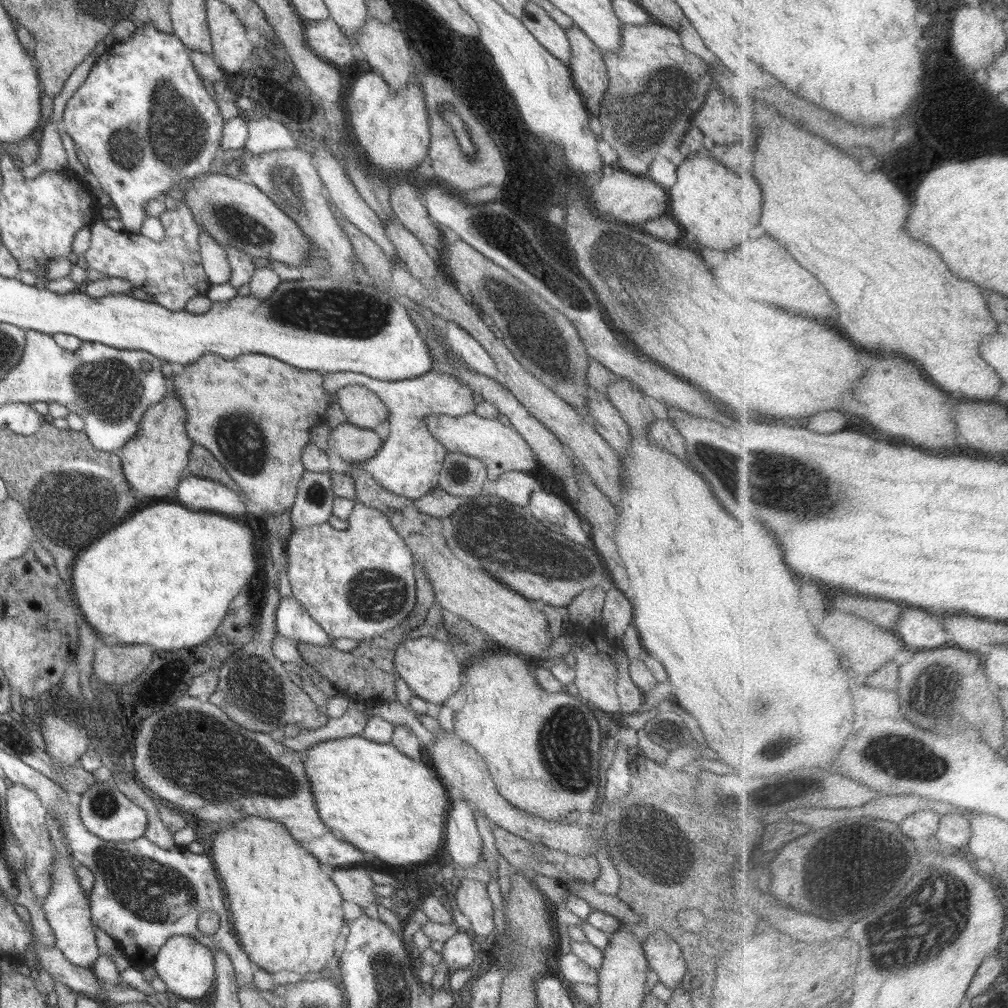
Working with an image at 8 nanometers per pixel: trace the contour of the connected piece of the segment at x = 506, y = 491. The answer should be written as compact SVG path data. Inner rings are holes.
M506 471L495 480L496 496L521 508L527 508L530 494L543 490L542 482L524 471Z

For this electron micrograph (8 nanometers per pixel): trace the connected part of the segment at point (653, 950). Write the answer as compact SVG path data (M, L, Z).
M656 930L643 943L649 968L660 977L660 982L674 990L686 974L686 961L679 944L664 930Z

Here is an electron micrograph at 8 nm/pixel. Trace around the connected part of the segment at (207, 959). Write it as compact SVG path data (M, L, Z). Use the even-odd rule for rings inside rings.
M174 935L160 947L154 957L152 968L166 983L168 991L174 993L182 1000L202 1001L209 994L210 987L214 985L215 960L213 953L202 943L188 935Z

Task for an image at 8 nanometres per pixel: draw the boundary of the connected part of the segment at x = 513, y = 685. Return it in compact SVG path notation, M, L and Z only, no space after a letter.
M500 647L498 650L485 654L479 660L473 660L471 663L465 662L464 671L467 682L461 687L464 690L464 694L466 694L466 701L462 708L454 713L454 733L482 755L482 759L488 763L488 771L490 771L490 774L493 774L490 777L492 777L498 793L512 806L547 821L572 823L577 820L582 812L592 810L592 806L594 806L594 802L598 798L598 792L596 792L598 790L598 750L600 750L600 741L602 740L598 721L592 714L592 707L578 696L572 696L566 691L551 693L542 689L540 683L536 681L536 677L534 677L532 672L532 666L529 663L527 657L520 656L517 653L510 653Z

